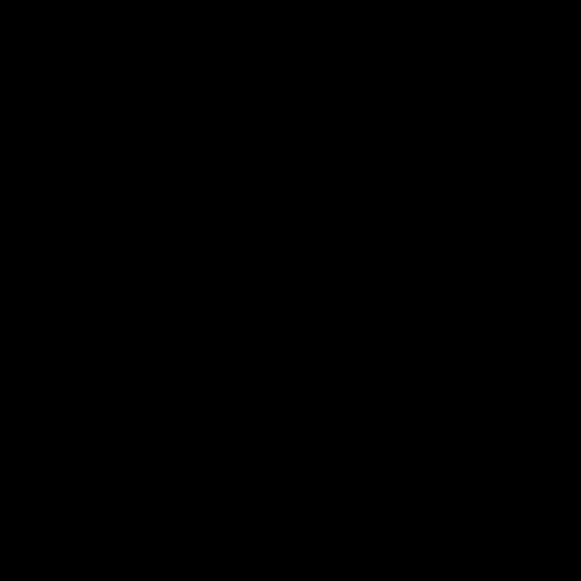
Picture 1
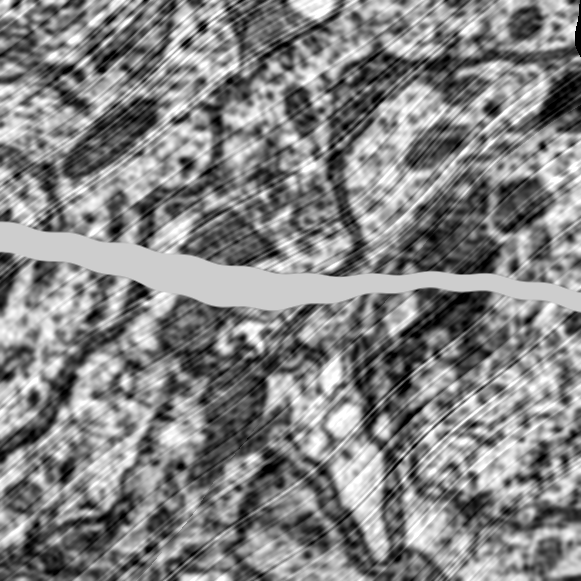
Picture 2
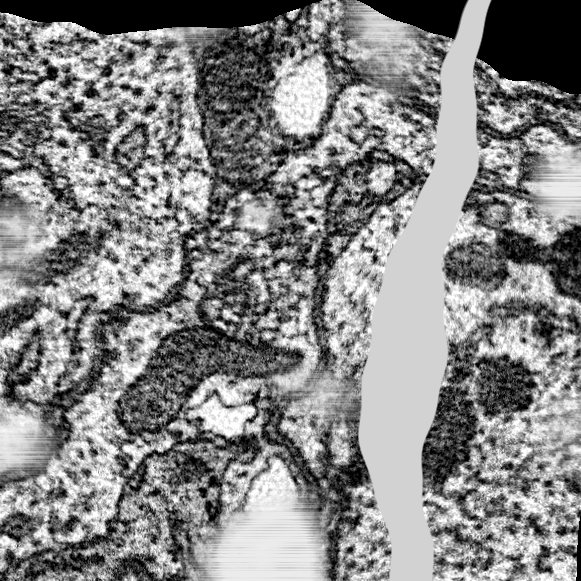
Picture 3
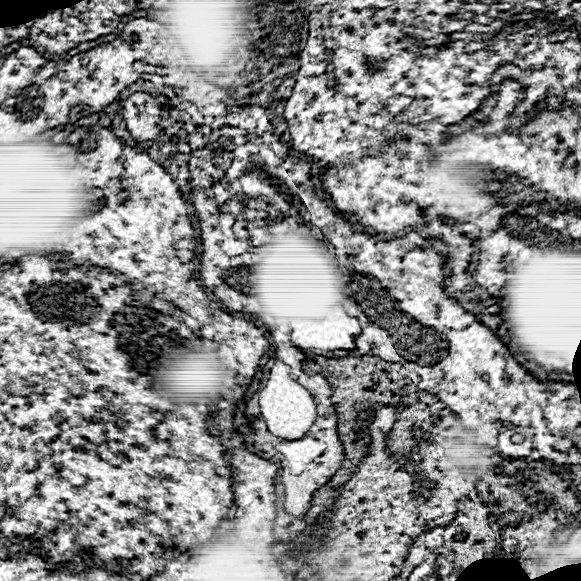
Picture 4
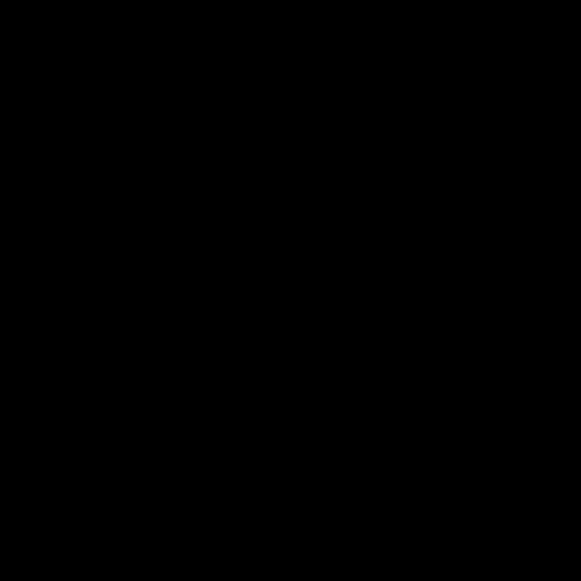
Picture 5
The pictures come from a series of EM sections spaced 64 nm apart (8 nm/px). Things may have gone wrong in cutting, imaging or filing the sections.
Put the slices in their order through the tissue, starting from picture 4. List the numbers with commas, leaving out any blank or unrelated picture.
4, 3, 2

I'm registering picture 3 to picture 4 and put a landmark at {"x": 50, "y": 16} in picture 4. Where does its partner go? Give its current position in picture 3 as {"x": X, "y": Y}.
{"x": 505, "y": 100}

